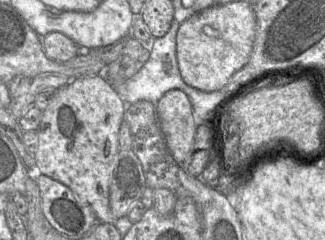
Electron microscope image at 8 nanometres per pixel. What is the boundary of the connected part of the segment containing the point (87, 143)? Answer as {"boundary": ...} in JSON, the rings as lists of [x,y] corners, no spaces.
{"boundary":[[[100,75],[78,77],[58,89],[52,102],[43,111],[37,130],[39,145],[32,174],[43,174],[69,187],[80,200],[88,203],[99,222],[115,223],[110,208],[110,182],[115,160],[120,150],[119,130],[125,119],[127,104],[121,99],[114,85]]]}

